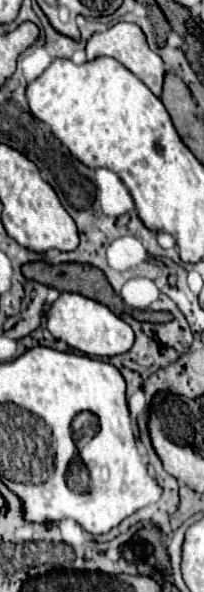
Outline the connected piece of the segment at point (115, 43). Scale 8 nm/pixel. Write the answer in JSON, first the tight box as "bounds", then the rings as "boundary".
{"bounds":[86,23,166,97],"boundary":[[[116,23],[114,27],[92,35],[90,41],[86,43],[86,53],[88,53],[88,59],[96,59],[96,57],[102,57],[102,55],[116,59],[128,71],[132,71],[156,97],[162,95],[162,83],[164,83],[164,73],[166,73],[164,61],[148,47],[146,37],[144,37],[144,33],[138,25],[134,25],[134,23]]]}

